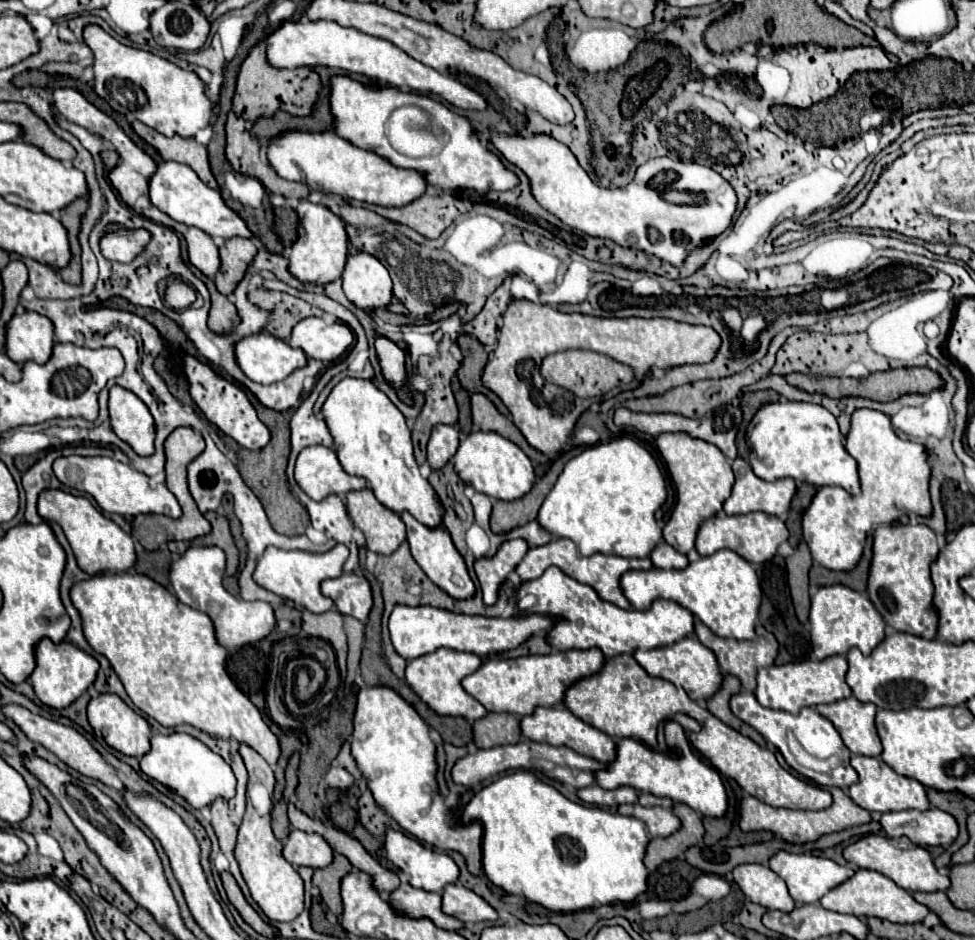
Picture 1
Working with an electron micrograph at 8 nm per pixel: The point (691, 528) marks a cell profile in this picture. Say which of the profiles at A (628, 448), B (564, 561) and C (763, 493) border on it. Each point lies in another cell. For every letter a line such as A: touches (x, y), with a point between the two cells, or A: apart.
A: touches (662, 532)
B: apart
C: touches (732, 485)

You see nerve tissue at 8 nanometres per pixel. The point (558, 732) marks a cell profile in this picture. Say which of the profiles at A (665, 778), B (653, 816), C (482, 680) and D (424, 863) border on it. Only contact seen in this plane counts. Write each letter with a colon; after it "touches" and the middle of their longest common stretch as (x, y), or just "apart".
A: touches (615, 752)
B: apart
C: touches (541, 706)
D: apart

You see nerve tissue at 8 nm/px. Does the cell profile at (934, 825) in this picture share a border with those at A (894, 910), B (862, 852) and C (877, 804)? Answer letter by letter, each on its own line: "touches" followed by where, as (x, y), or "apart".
A: apart
B: touches (891, 837)
C: touches (907, 809)

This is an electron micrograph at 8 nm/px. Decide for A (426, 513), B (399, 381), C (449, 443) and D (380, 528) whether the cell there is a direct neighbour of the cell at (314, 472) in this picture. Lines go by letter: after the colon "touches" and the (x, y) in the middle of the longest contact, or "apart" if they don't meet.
A: touches (346, 471)
B: apart
C: apart
D: touches (355, 490)

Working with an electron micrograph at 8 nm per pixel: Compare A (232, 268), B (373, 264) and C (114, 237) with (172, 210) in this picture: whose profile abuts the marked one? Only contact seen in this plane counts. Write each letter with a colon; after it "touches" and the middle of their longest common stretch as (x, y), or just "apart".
A: touches (243, 237)
B: apart
C: apart

